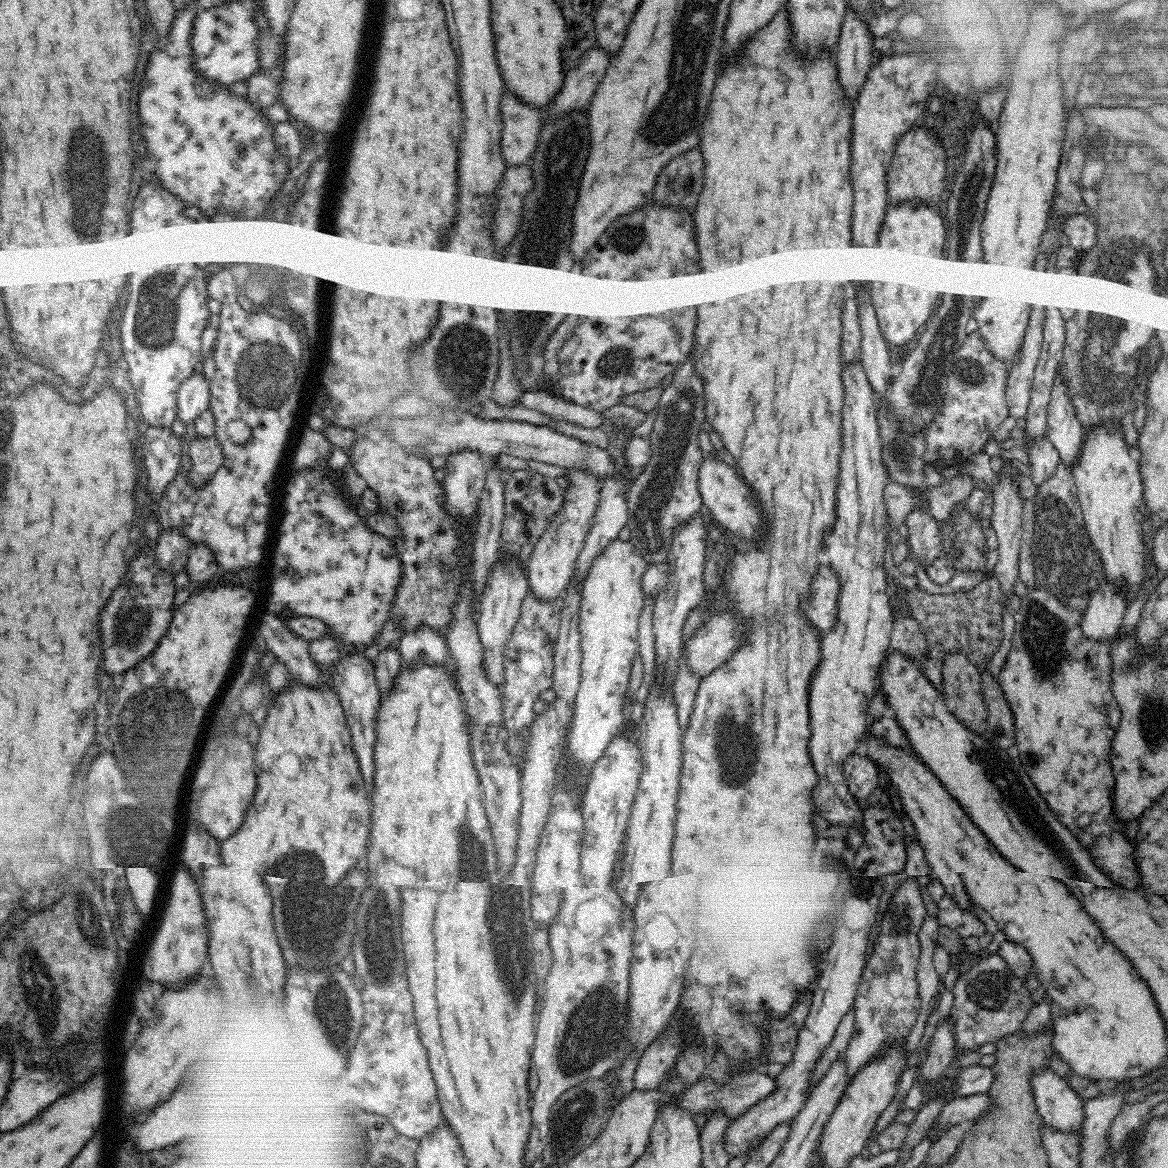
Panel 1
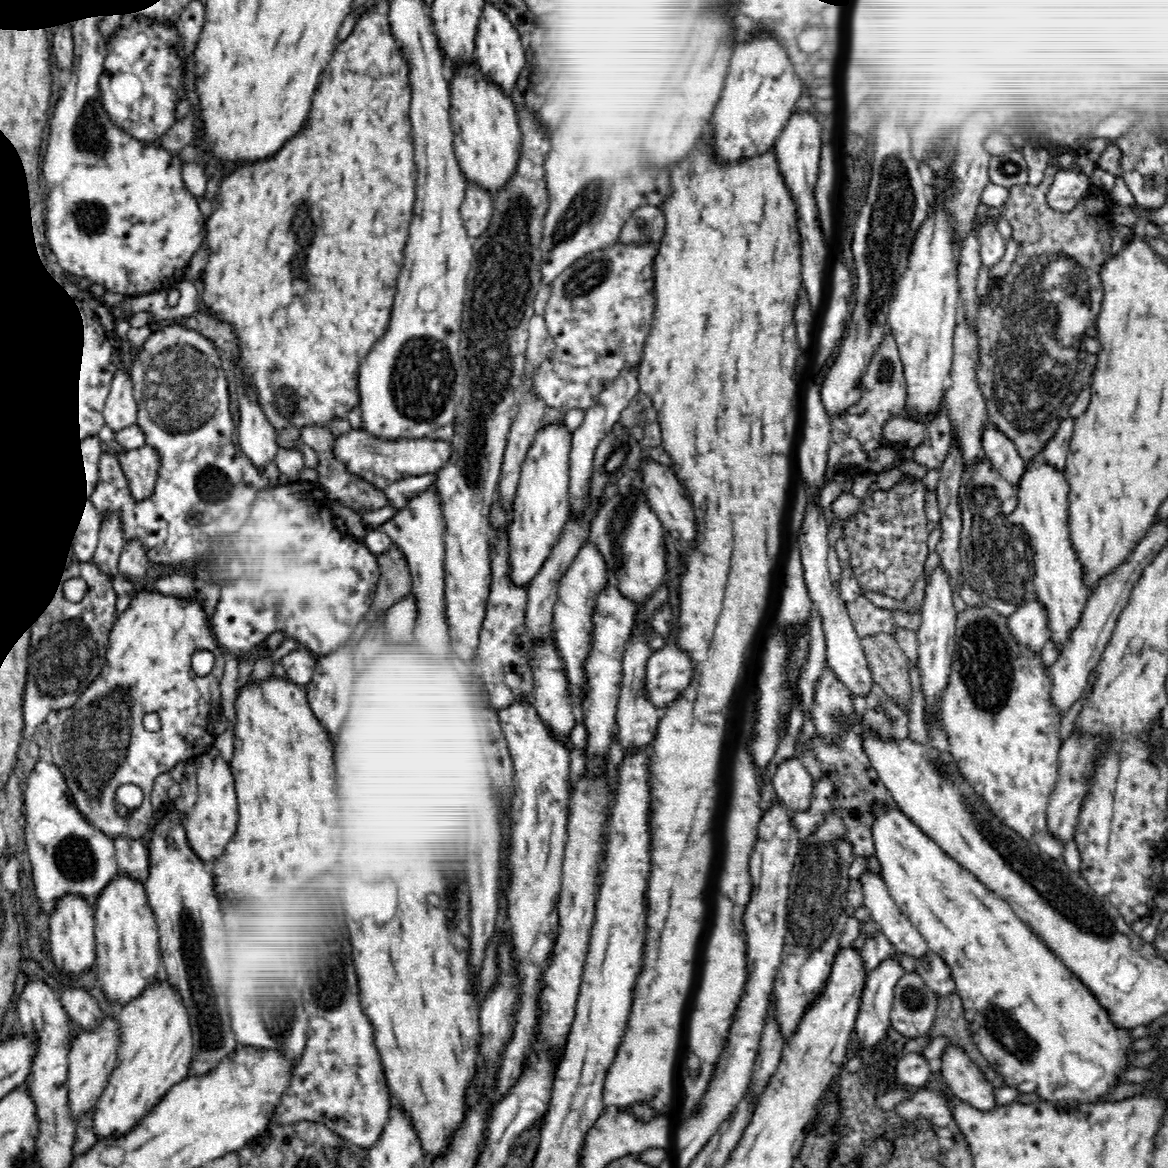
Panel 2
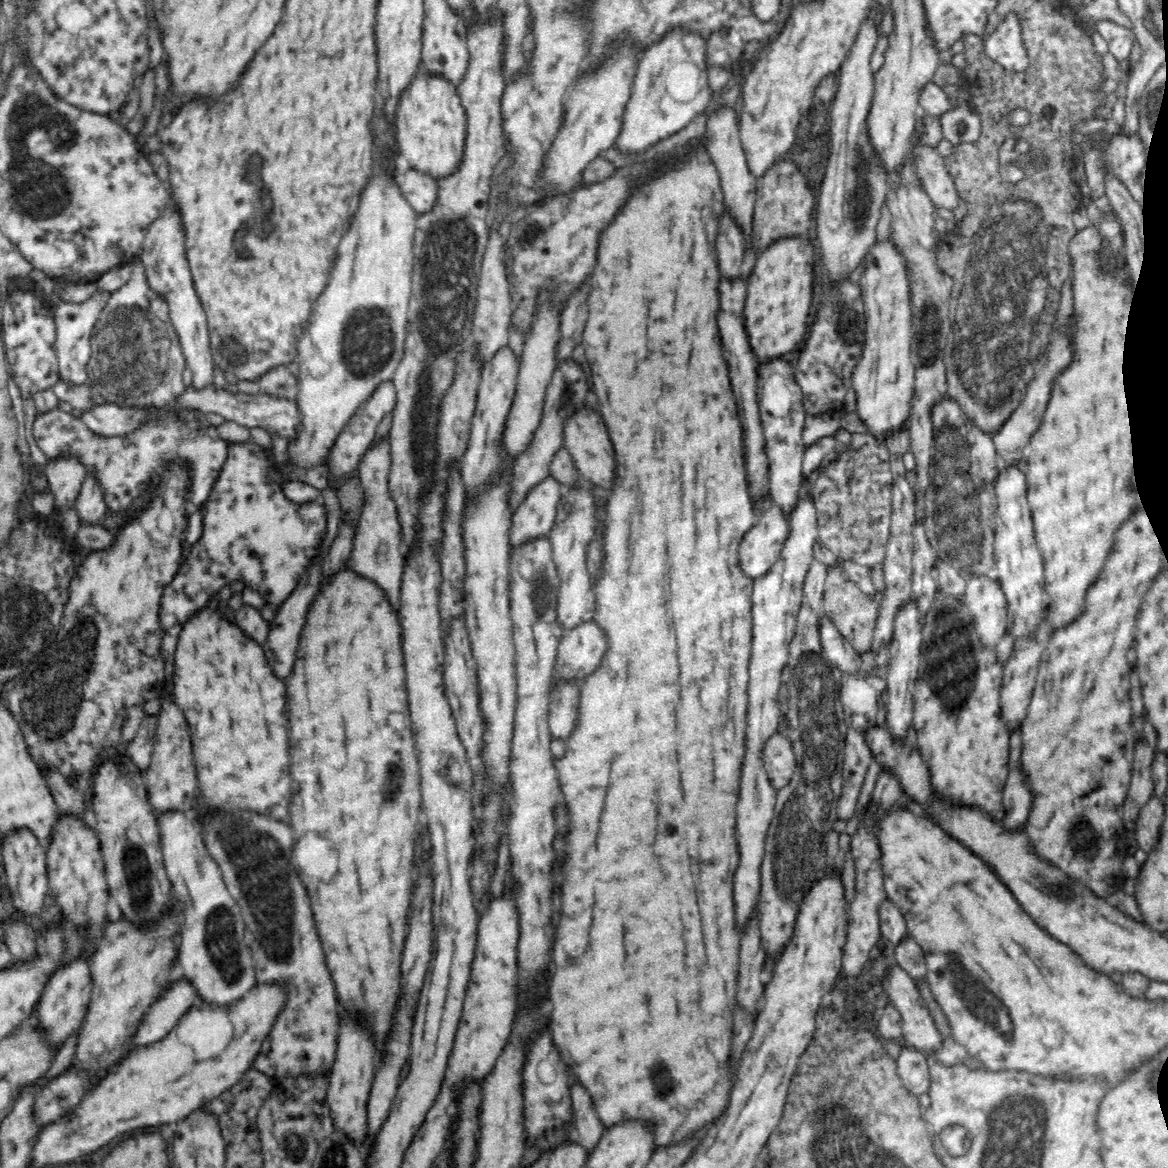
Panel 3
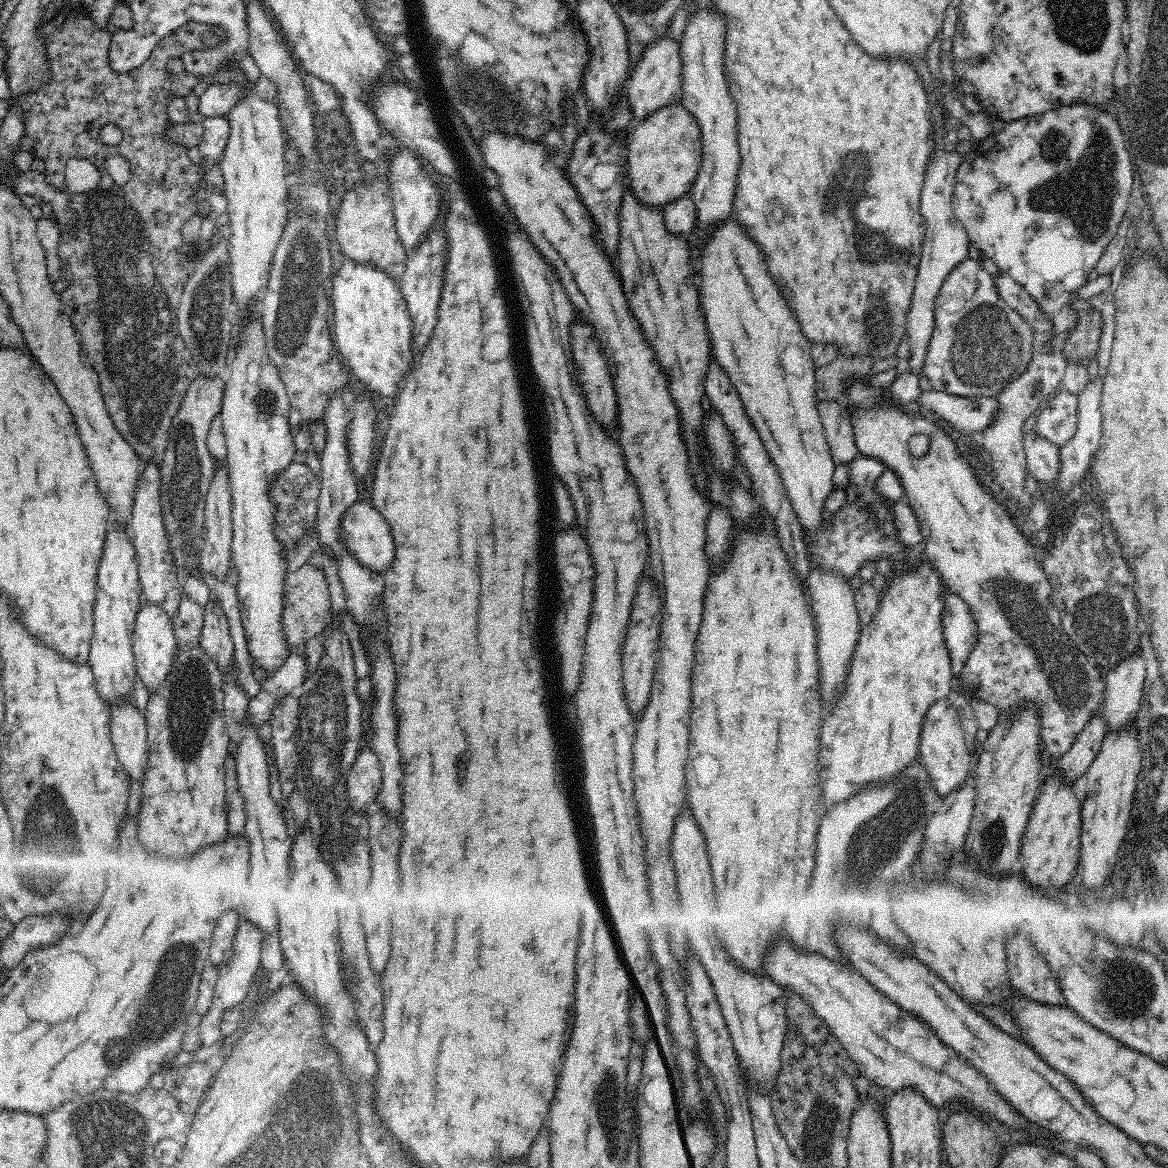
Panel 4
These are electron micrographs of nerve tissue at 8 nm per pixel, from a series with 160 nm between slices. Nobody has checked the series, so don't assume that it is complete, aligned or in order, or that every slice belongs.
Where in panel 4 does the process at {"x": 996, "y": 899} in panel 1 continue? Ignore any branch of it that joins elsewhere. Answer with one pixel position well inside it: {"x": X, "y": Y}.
{"x": 19, "y": 1048}

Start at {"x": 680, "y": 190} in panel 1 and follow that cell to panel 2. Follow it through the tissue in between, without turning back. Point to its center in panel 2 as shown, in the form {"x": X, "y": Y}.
{"x": 648, "y": 223}

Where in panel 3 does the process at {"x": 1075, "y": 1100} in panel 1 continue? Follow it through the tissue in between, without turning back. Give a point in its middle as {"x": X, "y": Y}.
{"x": 919, "y": 1028}

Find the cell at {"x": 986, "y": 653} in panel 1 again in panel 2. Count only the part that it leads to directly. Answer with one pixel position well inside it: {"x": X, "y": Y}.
{"x": 867, "y": 620}

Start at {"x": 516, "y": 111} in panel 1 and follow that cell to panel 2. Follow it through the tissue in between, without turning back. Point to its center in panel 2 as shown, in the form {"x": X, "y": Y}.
{"x": 476, "y": 213}

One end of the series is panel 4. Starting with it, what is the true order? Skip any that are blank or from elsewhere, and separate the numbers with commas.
4, 3, 2, 1

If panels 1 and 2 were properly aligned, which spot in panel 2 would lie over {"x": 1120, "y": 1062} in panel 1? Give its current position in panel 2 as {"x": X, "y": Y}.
{"x": 1046, "y": 1054}

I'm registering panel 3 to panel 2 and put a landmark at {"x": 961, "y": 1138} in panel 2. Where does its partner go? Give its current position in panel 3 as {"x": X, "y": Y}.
{"x": 929, "y": 1097}

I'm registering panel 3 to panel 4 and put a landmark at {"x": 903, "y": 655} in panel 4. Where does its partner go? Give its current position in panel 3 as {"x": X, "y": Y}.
{"x": 214, "y": 653}

